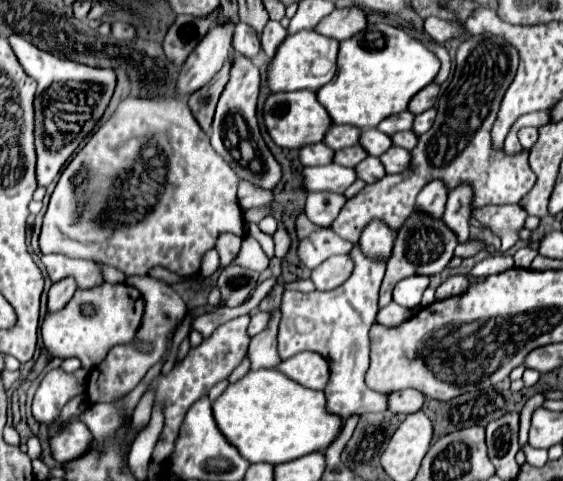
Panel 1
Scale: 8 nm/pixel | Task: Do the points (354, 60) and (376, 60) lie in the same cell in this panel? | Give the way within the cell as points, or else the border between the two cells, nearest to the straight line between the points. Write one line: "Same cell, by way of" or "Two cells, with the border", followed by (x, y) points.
Same cell, by way of (365, 61)

